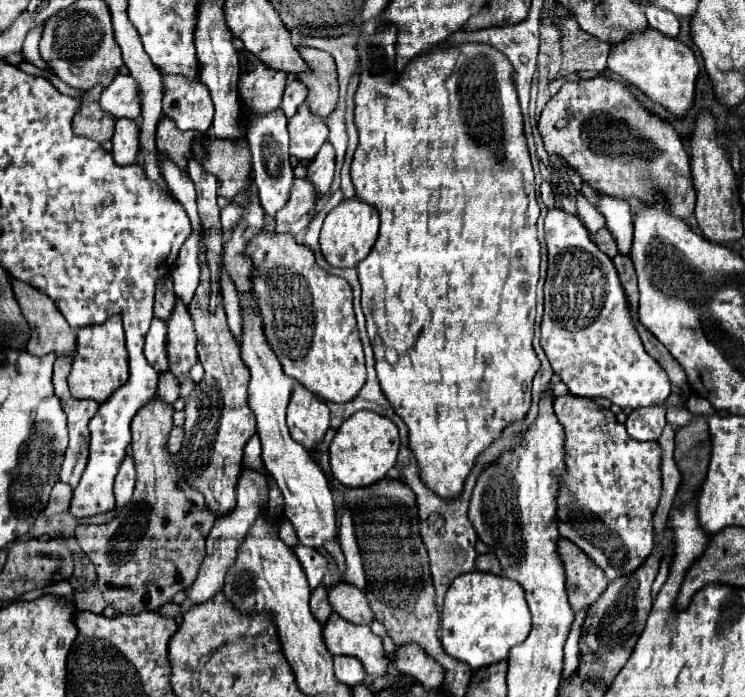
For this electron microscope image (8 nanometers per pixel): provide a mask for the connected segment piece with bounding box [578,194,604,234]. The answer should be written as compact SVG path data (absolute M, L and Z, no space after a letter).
M578 194L578 216L586 224L590 234L594 234L596 230L604 228L604 216L582 194Z

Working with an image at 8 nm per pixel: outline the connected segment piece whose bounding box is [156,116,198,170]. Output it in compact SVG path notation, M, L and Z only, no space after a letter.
M160 118L160 126L156 128L156 148L166 152L172 162L176 162L182 170L186 170L190 158L190 144L198 138L196 132L176 130L176 124L170 118Z

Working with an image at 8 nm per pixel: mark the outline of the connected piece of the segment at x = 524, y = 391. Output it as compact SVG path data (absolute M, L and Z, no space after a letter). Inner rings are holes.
M378 24L376 30L372 34L368 32L360 32L358 36L358 44L356 44L356 52L360 58L360 84L358 90L354 94L354 124L358 130L358 148L354 152L352 158L352 166L350 166L350 176L356 188L356 196L360 196L360 200L376 206L378 214L380 214L380 234L378 240L372 248L372 252L358 264L358 278L360 278L360 286L362 286L362 310L366 314L366 328L368 328L368 336L374 348L374 356L376 356L376 372L378 372L378 380L380 386L386 394L386 398L390 400L390 404L394 406L394 412L406 422L408 430L410 430L410 448L418 460L420 466L420 476L424 480L424 484L434 490L436 494L440 494L442 498L456 498L462 492L464 480L470 474L478 454L490 446L492 440L496 440L502 432L504 426L508 426L514 420L520 420L526 416L528 408L530 408L530 388L532 388L532 380L534 374L540 368L540 360L534 352L532 346L532 338L534 338L534 316L536 316L536 284L538 284L538 276L540 276L540 242L538 242L538 234L536 234L536 220L540 214L538 202L536 202L536 190L534 190L534 170L530 164L530 154L528 154L528 144L526 144L526 136L524 136L524 126L522 126L522 114L520 114L520 104L518 104L518 92L516 86L512 82L512 64L508 62L508 58L504 58L504 54L500 54L500 50L496 50L494 46L484 46L484 44L472 44L472 42L464 42L460 46L434 46L430 52L420 54L416 58L412 58L412 62L402 70L396 72L394 68L394 46L396 46L396 26L394 24ZM394 348L398 352L398 360L396 362L388 362L386 360L386 350Z

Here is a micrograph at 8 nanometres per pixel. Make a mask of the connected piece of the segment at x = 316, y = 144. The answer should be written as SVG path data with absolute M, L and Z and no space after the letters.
M304 104L300 110L288 120L290 132L290 154L296 156L300 162L310 162L320 146L328 140L328 126L322 118L316 118Z

